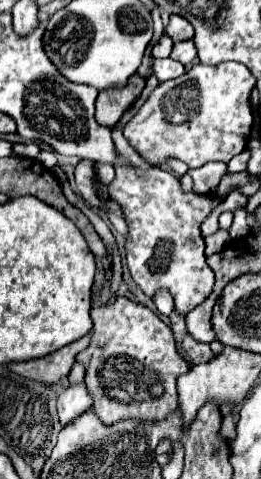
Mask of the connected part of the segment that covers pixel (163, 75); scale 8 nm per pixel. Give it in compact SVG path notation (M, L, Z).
M169 57L167 59L155 59L153 69L155 69L155 77L159 81L169 81L169 79L175 79L175 77L185 73L185 67L179 61L173 61Z

